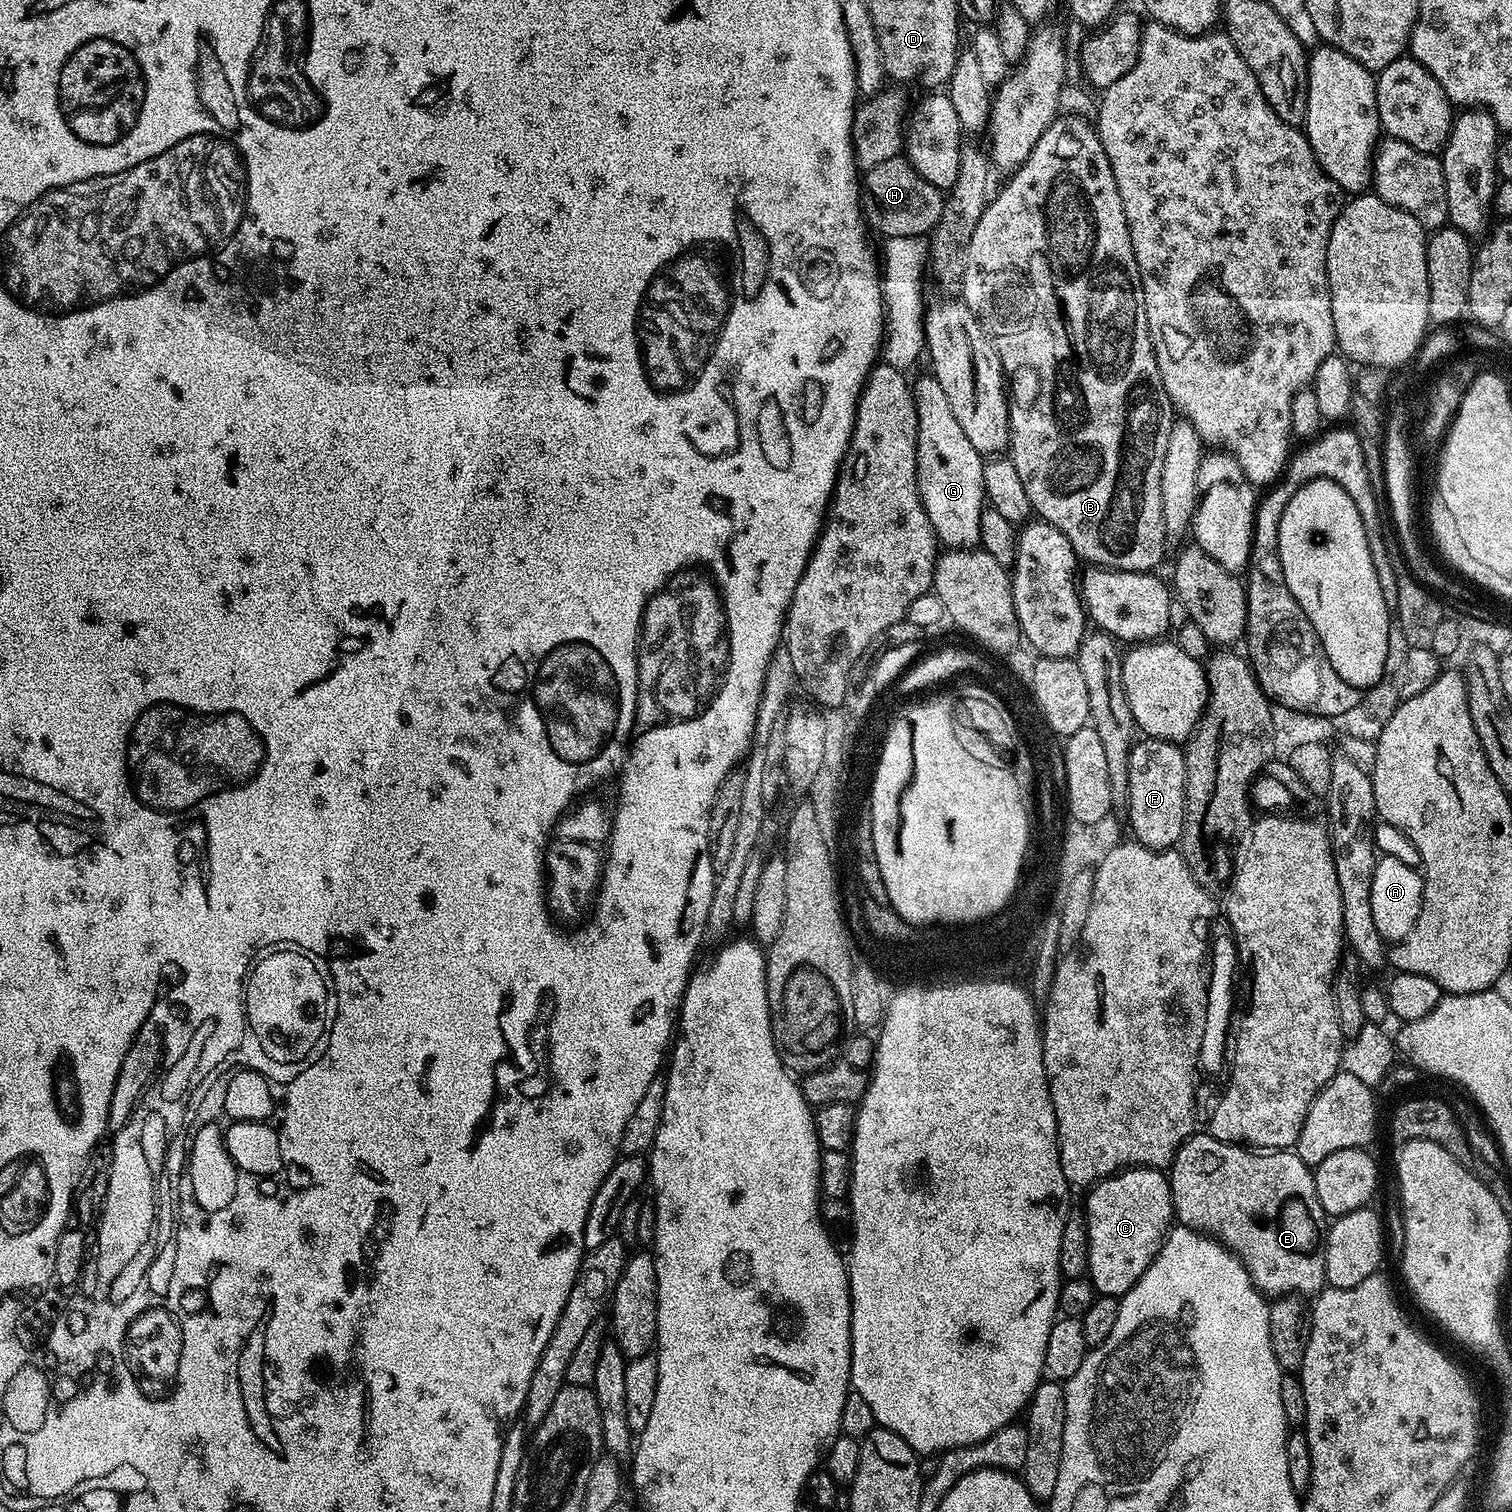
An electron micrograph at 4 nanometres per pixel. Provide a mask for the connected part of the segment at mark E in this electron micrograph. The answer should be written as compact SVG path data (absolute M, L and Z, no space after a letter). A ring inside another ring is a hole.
M1193 1134L1176 1152L1167 1173L1172 1211L1185 1228L1202 1232L1220 1241L1237 1256L1250 1274L1252 1285L1265 1297L1279 1298L1293 1294L1308 1298L1325 1287L1326 1213L1318 1202L1313 1169L1292 1150L1256 1151L1247 1146L1227 1144L1210 1134Z

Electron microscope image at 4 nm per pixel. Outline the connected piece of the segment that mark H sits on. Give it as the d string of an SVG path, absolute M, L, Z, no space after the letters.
M901 154L865 171L861 183L861 212L867 227L874 228L885 239L925 237L941 220L944 197L943 191L931 180L922 178L907 157Z

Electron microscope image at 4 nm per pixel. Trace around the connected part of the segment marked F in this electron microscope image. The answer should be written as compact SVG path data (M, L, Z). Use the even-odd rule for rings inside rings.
M1140 738L1130 754L1130 794L1126 809L1137 841L1148 848L1172 850L1184 829L1184 748L1171 740Z

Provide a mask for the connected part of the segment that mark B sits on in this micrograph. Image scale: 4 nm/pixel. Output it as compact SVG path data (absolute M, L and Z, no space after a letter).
M1062 114L1054 119L1042 138L1038 138L1024 163L1009 175L1012 177L1008 185L989 199L982 218L978 218L978 226L974 226L974 234L966 250L962 299L980 319L980 325L988 333L1004 368L1010 459L1014 466L1018 466L1018 478L1022 478L1022 486L1026 486L1026 498L1030 498L1033 513L1062 530L1085 565L1113 568L1119 572L1150 572L1159 569L1160 559L1164 556L1162 458L1166 458L1166 442L1174 423L1174 409L1163 388L1146 322L1144 291L1138 262L1134 258L1134 246L1130 242L1126 210L1122 210L1122 194L1118 194L1118 182L1114 182L1114 170L1110 170L1110 160L1106 158L1106 150L1102 150L1100 135L1089 121L1087 124L1084 120L1087 119L1080 114Z

